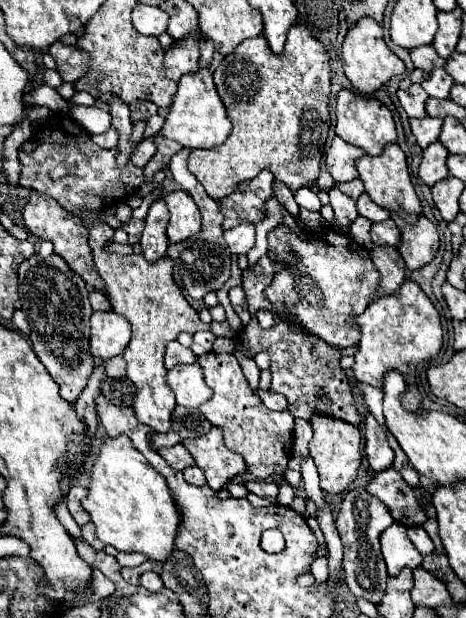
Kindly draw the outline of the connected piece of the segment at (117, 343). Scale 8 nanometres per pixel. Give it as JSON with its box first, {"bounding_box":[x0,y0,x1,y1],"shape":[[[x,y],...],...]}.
{"bounding_box":[90,311,130,359],"shape":[[[94,311],[90,317],[90,353],[96,359],[122,355],[130,343],[130,321],[114,311]]]}

